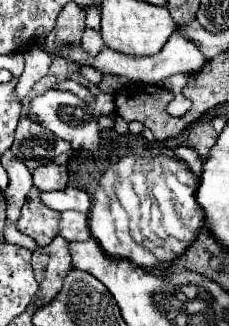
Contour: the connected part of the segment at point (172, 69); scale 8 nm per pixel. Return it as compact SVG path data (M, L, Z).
M175 32L169 42L163 46L161 52L153 54L153 56L125 56L121 52L115 52L111 48L103 48L97 56L89 56L83 46L61 46L55 50L55 56L65 58L67 62L75 62L79 66L91 66L95 70L99 70L101 74L113 74L113 76L125 76L133 82L145 82L145 84L157 84L173 74L179 72L187 72L187 74L195 74L201 70L205 56L199 52L199 48L195 48L195 44L189 44L187 38L179 36L179 32Z

